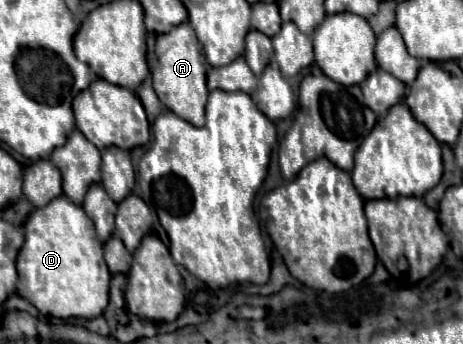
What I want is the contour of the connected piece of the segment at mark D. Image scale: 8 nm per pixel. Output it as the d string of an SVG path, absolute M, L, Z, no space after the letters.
M62 195L32 213L24 225L26 243L16 261L20 271L18 293L42 315L60 319L94 319L102 315L108 305L110 271L102 255L102 243L96 239L94 225L84 209Z

